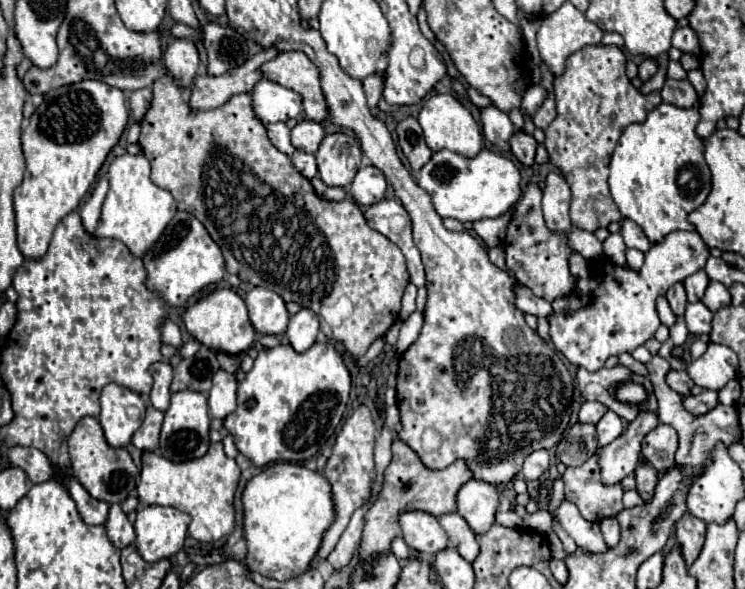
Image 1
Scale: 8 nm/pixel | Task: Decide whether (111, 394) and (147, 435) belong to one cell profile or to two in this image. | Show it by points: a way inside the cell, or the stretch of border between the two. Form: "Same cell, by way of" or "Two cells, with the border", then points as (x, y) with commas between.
Two cells, with the border (131, 442), (132, 435), (134, 435), (134, 433), (142, 426), (143, 420), (145, 419), (148, 403)

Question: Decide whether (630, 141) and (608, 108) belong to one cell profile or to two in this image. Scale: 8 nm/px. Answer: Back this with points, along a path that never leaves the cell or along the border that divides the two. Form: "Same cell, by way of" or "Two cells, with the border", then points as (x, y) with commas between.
Two cells, with the border (623, 218), (618, 206), (614, 203), (614, 199), (612, 199), (608, 183), (611, 156), (624, 129), (632, 123), (644, 122), (650, 111), (663, 102)

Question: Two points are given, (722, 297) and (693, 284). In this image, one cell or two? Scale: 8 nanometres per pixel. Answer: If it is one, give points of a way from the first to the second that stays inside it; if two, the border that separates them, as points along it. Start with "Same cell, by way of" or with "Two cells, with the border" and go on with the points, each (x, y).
Two cells, with the border (702, 300), (702, 297), (704, 297), (706, 289), (709, 287), (711, 281)

